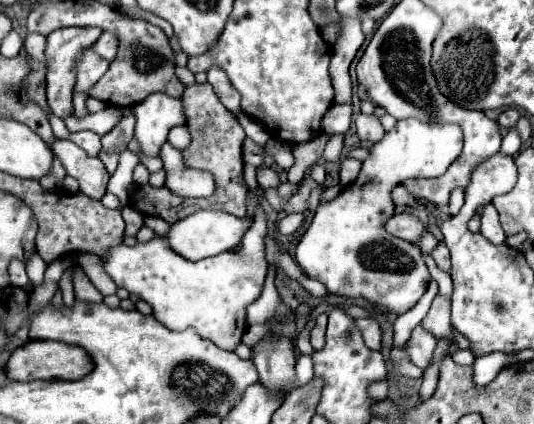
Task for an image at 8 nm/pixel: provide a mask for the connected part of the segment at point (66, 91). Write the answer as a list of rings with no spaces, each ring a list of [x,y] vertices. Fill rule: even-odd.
[[[67,27],[67,29],[57,29],[47,37],[47,47],[45,47],[45,59],[47,59],[47,103],[51,107],[51,113],[57,117],[67,117],[73,113],[73,87],[75,87],[75,67],[81,57],[81,53],[91,47],[99,35],[101,29],[79,29],[79,27]]]

